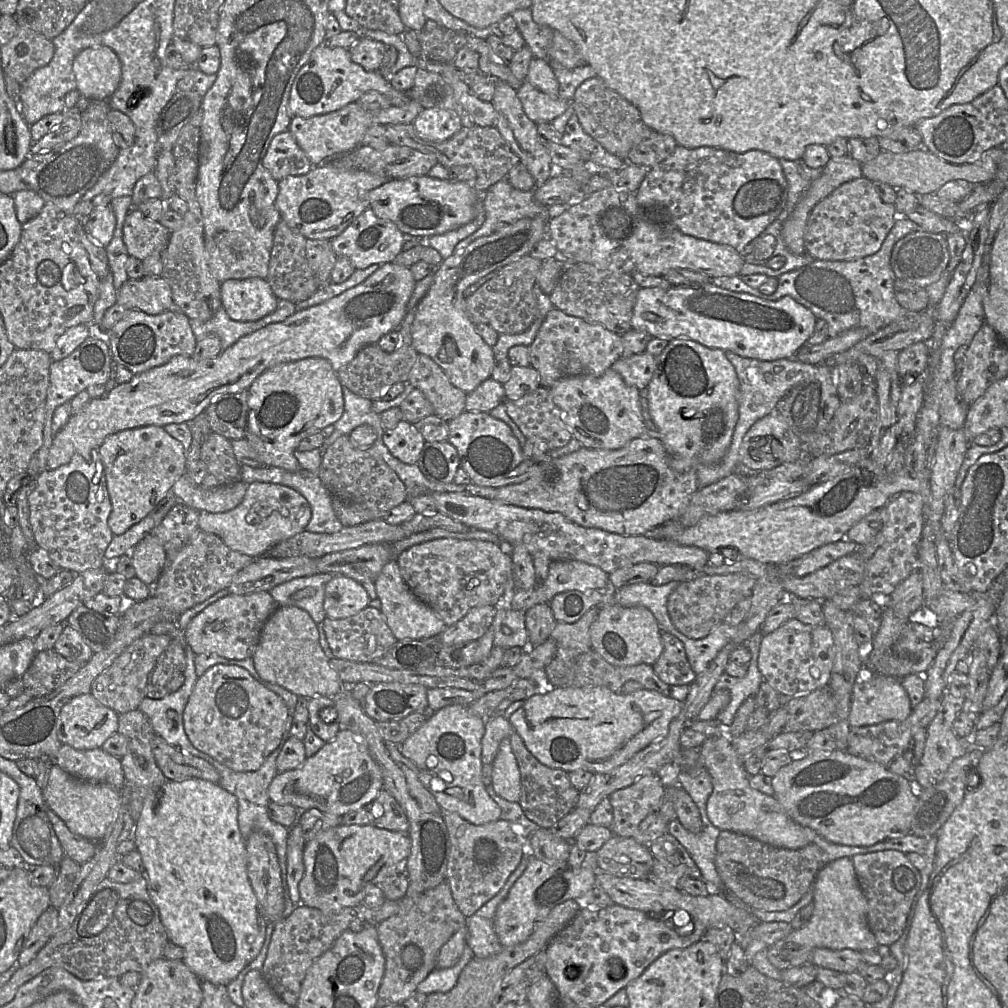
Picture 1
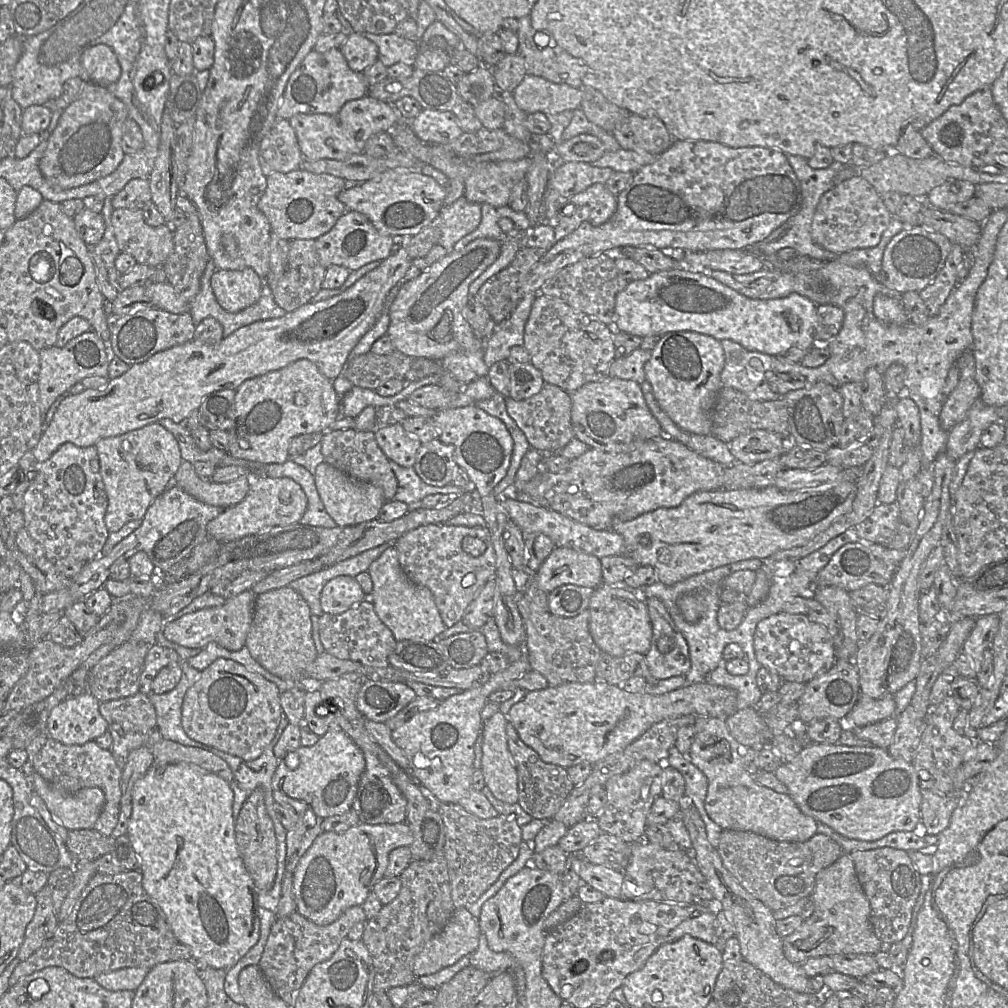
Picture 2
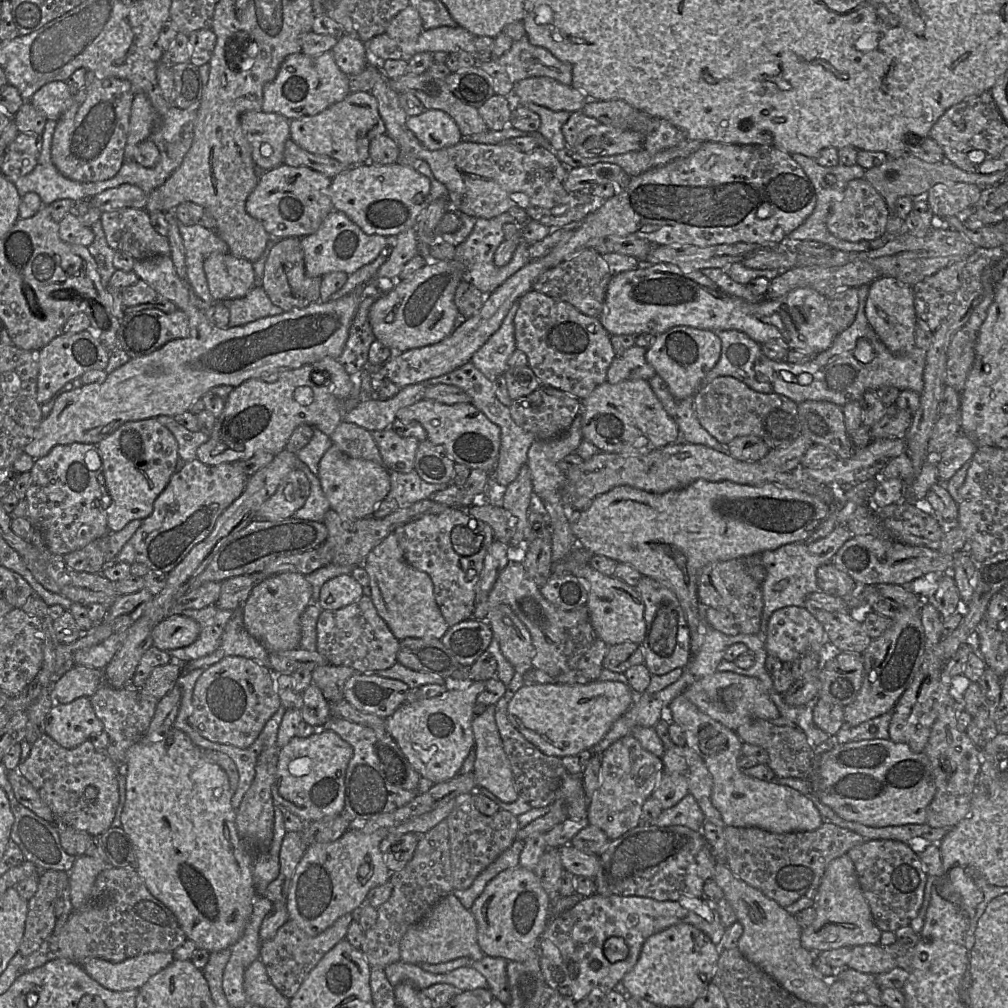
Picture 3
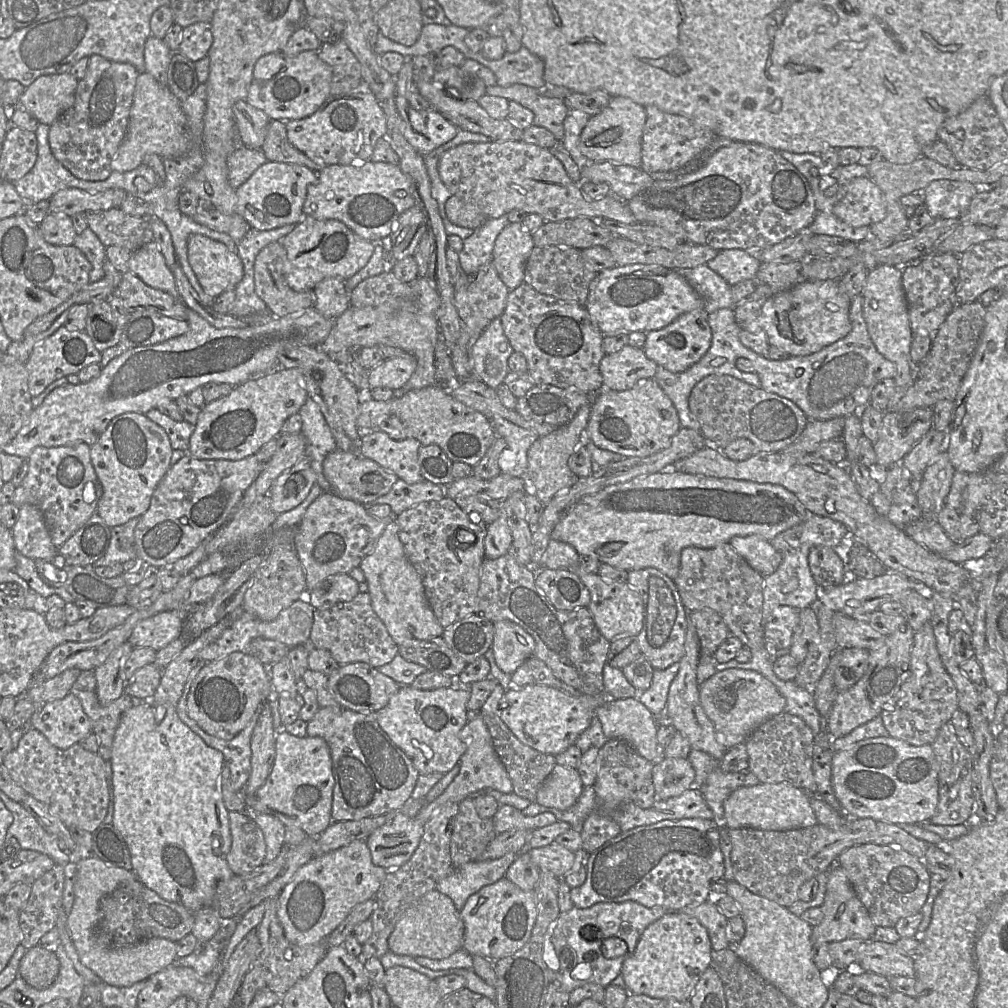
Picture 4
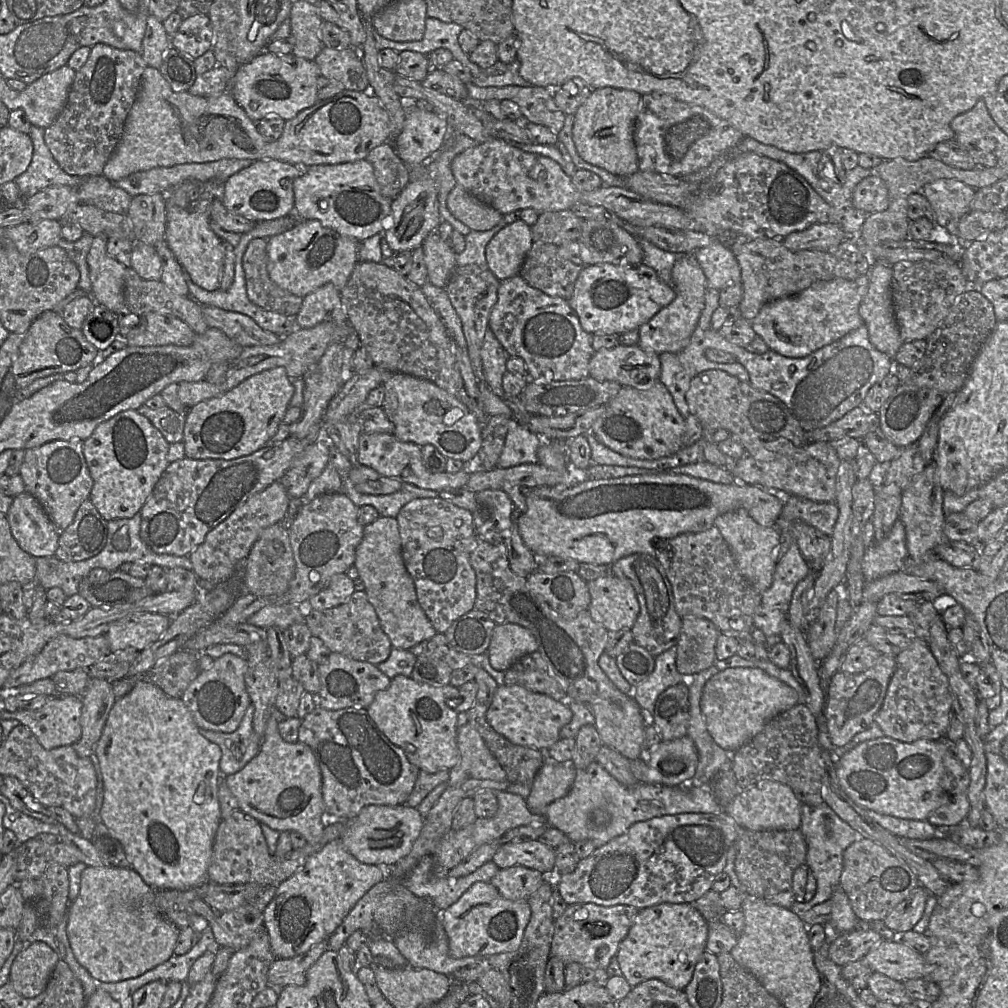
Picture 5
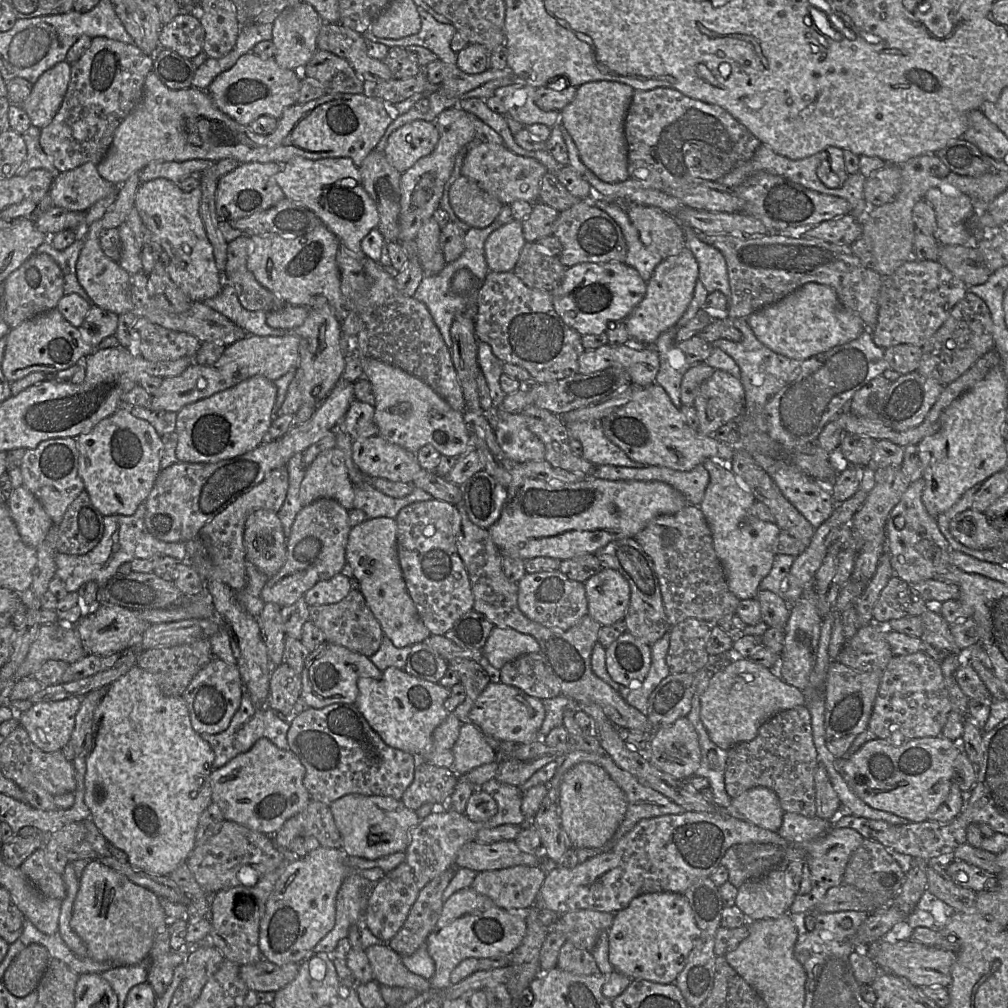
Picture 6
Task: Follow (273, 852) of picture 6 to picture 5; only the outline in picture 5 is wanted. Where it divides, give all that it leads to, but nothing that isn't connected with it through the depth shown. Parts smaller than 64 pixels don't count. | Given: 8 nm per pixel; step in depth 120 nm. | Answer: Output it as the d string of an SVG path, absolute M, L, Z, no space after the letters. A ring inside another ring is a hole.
M234 810L231 815L222 819L213 842L212 856L208 866L210 883L233 885L256 883L262 886L275 886L291 877L306 861L322 848L340 839L345 830L345 821L336 821L325 827L321 839L315 844L306 844L298 850L292 850L284 859L275 859L269 853L260 822L242 810Z

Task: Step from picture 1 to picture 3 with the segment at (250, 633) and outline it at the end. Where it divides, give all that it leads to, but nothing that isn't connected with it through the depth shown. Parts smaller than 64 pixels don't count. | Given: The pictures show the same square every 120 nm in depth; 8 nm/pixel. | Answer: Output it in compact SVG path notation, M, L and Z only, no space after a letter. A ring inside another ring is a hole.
M173 614L160 621L152 630L153 646L162 650L191 645L200 633L199 624L183 614Z

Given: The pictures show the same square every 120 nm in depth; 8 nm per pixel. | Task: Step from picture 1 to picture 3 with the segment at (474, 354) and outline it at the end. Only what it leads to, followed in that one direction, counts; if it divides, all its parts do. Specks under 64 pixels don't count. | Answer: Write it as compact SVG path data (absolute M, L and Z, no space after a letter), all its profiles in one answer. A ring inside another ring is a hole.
M429 260L412 277L396 280L393 286L382 294L369 310L369 322L375 339L393 352L404 352L437 344L449 336L455 327L467 318L461 316L454 302L455 291L463 280L464 266L455 260Z

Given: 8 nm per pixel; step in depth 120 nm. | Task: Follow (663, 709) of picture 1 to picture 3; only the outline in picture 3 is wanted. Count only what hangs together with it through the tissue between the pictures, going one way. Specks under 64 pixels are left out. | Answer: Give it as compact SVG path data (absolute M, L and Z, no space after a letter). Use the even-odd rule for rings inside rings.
M715 672L705 676L687 686L682 694L701 712L732 731L752 720L773 720L781 716L759 679L735 672ZM601 681L587 684L524 685L508 702L507 716L523 737L547 756L573 756L589 750L633 705L629 685Z

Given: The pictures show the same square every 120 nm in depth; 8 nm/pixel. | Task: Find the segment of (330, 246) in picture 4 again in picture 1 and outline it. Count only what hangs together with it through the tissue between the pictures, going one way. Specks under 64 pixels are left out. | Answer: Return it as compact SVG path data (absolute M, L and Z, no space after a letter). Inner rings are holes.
M371 208L364 210L342 233L331 239L337 257L346 257L355 269L393 262L403 251L403 243L404 233L393 222L379 218Z

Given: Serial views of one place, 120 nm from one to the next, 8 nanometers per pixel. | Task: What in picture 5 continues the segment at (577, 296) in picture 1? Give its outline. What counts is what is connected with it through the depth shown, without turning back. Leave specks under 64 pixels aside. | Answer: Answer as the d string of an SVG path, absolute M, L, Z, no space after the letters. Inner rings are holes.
M533 242L521 265L519 276L528 285L547 295L568 300L573 295L582 268L563 258L558 246Z

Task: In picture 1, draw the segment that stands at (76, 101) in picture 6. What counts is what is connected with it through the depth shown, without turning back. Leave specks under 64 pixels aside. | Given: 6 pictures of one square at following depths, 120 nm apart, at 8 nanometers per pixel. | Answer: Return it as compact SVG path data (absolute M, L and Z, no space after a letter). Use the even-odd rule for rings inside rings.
M90 100L80 114L82 126L75 138L50 150L29 154L20 166L20 177L30 186L30 190L41 196L45 203L54 204L67 215L74 215L74 207L81 201L83 194L95 184L118 155L120 148L113 140L108 122L110 109L107 100Z

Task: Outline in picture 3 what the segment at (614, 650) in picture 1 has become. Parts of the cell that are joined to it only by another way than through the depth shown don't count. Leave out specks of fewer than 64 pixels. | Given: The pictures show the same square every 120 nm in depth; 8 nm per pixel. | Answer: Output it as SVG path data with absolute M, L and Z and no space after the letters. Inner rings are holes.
M589 564L579 570L574 570L578 577L588 587L587 607L590 620L596 635L608 646L623 642L641 644L645 638L646 624L644 619L645 606L642 598L634 587L613 577L605 576L592 568Z

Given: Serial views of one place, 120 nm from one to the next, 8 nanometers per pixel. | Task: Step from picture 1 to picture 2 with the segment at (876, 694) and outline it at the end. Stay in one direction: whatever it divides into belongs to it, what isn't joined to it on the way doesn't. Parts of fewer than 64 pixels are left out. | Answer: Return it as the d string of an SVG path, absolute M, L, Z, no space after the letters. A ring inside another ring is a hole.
M886 695L880 699L860 696L850 711L850 721L855 727L864 727L892 718L895 713L894 695Z

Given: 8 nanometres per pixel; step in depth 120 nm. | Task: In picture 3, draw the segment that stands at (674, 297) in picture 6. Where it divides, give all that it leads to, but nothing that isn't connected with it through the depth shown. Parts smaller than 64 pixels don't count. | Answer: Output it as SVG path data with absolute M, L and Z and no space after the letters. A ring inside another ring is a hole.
M675 326L657 335L646 349L646 361L655 369L672 396L683 400L694 396L702 387L706 374L716 365L721 354L721 341L714 331Z

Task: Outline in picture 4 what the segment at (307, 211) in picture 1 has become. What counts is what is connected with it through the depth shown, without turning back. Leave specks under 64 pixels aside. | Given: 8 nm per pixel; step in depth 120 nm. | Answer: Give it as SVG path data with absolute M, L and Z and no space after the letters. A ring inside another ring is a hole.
M267 161L235 189L236 213L258 230L271 230L287 224L296 225L304 217L303 204L307 188L317 180L318 173L303 165Z

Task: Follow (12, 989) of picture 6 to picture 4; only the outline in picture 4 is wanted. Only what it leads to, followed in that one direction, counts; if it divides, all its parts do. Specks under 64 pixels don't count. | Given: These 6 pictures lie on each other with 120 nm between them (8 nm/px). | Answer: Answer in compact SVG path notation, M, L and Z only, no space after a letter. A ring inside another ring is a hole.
M43 945L26 950L20 960L18 976L37 990L48 988L59 973L56 954Z

